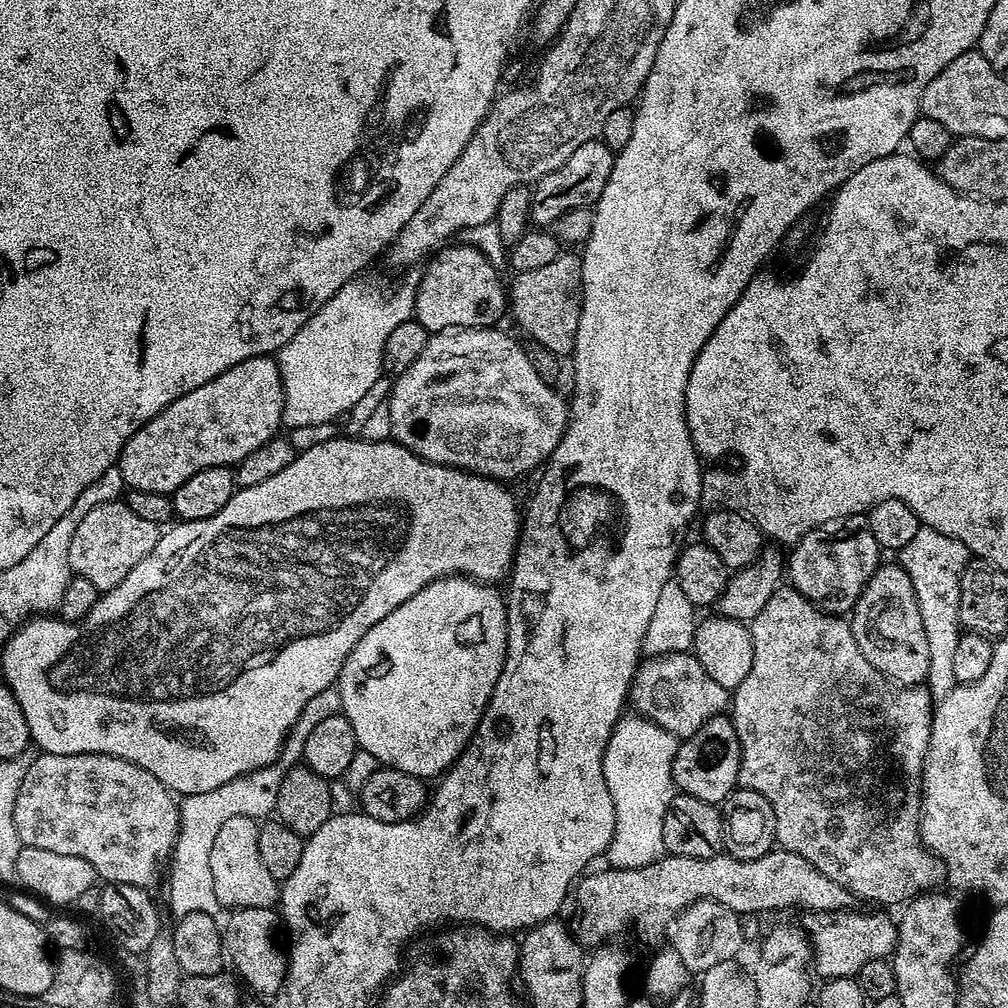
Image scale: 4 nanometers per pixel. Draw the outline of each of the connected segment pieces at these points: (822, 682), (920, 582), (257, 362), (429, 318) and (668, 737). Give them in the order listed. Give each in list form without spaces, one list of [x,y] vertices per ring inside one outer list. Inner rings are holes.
[[[780,586],[770,598],[762,612],[750,622],[752,641],[754,642],[754,666],[750,666],[750,674],[742,678],[742,682],[730,696],[730,719],[734,730],[740,739],[740,769],[738,770],[738,784],[741,788],[756,790],[762,794],[766,801],[770,802],[774,810],[774,822],[777,823],[776,841],[785,852],[798,854],[798,858],[806,858],[810,866],[822,870],[826,878],[846,886],[861,901],[864,900],[904,900],[913,898],[943,885],[946,880],[944,864],[938,857],[924,847],[920,840],[920,793],[921,785],[917,783],[924,774],[924,759],[930,746],[930,730],[932,729],[932,709],[934,696],[927,692],[924,686],[901,686],[893,684],[891,680],[885,680],[877,668],[870,666],[858,650],[858,642],[854,642],[851,623],[839,615],[824,612],[811,604],[803,594],[794,587]],[[878,730],[885,732],[884,744],[877,748],[880,756],[892,758],[892,768],[896,771],[896,780],[900,785],[896,788],[896,796],[888,800],[892,809],[877,822],[868,813],[868,764],[872,760],[872,750],[875,748]]]
[[[921,527],[904,548],[899,549],[898,563],[910,574],[910,582],[914,582],[914,594],[918,598],[918,610],[922,610],[922,626],[926,626],[926,642],[932,647],[933,669],[947,669],[954,662],[954,646],[958,646],[961,634],[958,602],[960,601],[960,579],[970,563],[970,553],[962,542],[950,538],[933,528]]]
[[[272,356],[246,358],[246,362],[230,366],[230,370],[206,382],[206,386],[198,386],[198,390],[190,390],[190,394],[178,398],[153,420],[143,424],[121,450],[118,467],[129,489],[171,494],[178,490],[178,486],[182,486],[182,482],[186,482],[186,478],[194,478],[198,470],[206,470],[210,466],[227,468],[240,464],[246,454],[253,453],[274,439],[281,431],[283,422],[284,391],[280,367]]]
[[[467,242],[448,247],[441,247],[427,261],[429,264],[423,265],[424,273],[418,276],[416,285],[414,319],[429,334],[499,325],[499,320],[506,316],[506,284],[496,273],[497,265]]]
[[[625,714],[614,726],[602,758],[602,774],[614,798],[616,825],[606,860],[614,868],[641,868],[665,855],[662,822],[674,795],[672,763],[678,738],[639,714]]]

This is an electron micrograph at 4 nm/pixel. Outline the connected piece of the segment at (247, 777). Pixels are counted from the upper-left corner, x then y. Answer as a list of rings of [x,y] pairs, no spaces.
[[[333,686],[322,690],[322,694],[314,694],[314,698],[306,702],[298,722],[292,727],[287,740],[284,741],[284,748],[280,752],[277,763],[267,764],[265,768],[259,768],[253,772],[246,772],[218,786],[218,790],[186,796],[179,801],[180,833],[170,857],[172,873],[168,876],[168,908],[173,912],[173,917],[179,918],[205,910],[213,914],[221,911],[222,906],[218,902],[218,894],[214,894],[214,878],[210,875],[210,846],[214,846],[214,837],[218,834],[218,830],[222,830],[222,825],[229,818],[249,816],[251,820],[260,822],[271,817],[276,811],[278,789],[282,786],[284,773],[301,763],[306,738],[310,738],[310,730],[314,730],[314,726],[318,726],[322,718],[330,718],[339,712],[339,687]]]

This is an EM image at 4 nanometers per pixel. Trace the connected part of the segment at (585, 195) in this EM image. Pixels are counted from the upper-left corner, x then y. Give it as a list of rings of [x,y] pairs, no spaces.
[[[602,139],[582,142],[582,146],[578,146],[578,150],[574,150],[574,154],[566,158],[566,162],[562,162],[562,166],[550,170],[550,174],[536,181],[531,189],[531,223],[536,226],[551,226],[563,212],[595,205],[610,178],[613,159],[614,152]]]

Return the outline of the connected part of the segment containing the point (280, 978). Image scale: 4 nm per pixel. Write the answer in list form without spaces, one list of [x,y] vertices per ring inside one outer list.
[[[238,908],[229,916],[232,917],[222,924],[227,963],[236,967],[235,975],[241,981],[244,979],[258,995],[265,998],[275,996],[284,985],[284,976],[288,972],[285,945],[281,937],[280,940],[276,937],[282,932],[281,917],[270,908]]]

